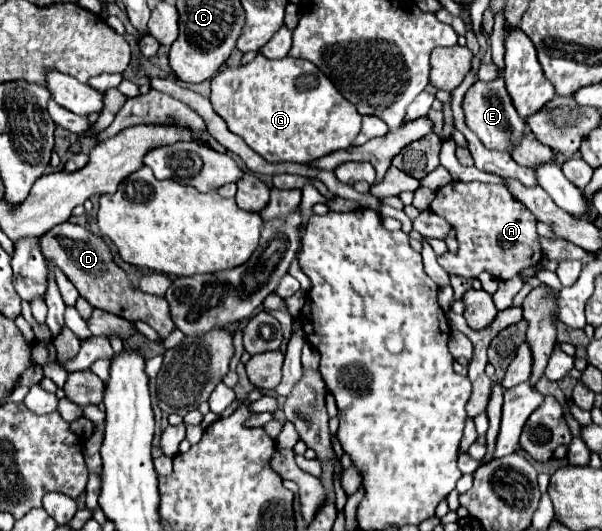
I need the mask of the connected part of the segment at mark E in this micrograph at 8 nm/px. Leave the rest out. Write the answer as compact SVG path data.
M497 78L493 82L481 82L477 80L465 94L465 102L463 102L463 110L465 110L465 122L469 126L469 130L473 134L477 134L477 138L481 142L485 142L485 146L489 150L501 150L501 152L511 152L517 142L521 142L525 138L525 120L517 114L503 78Z

